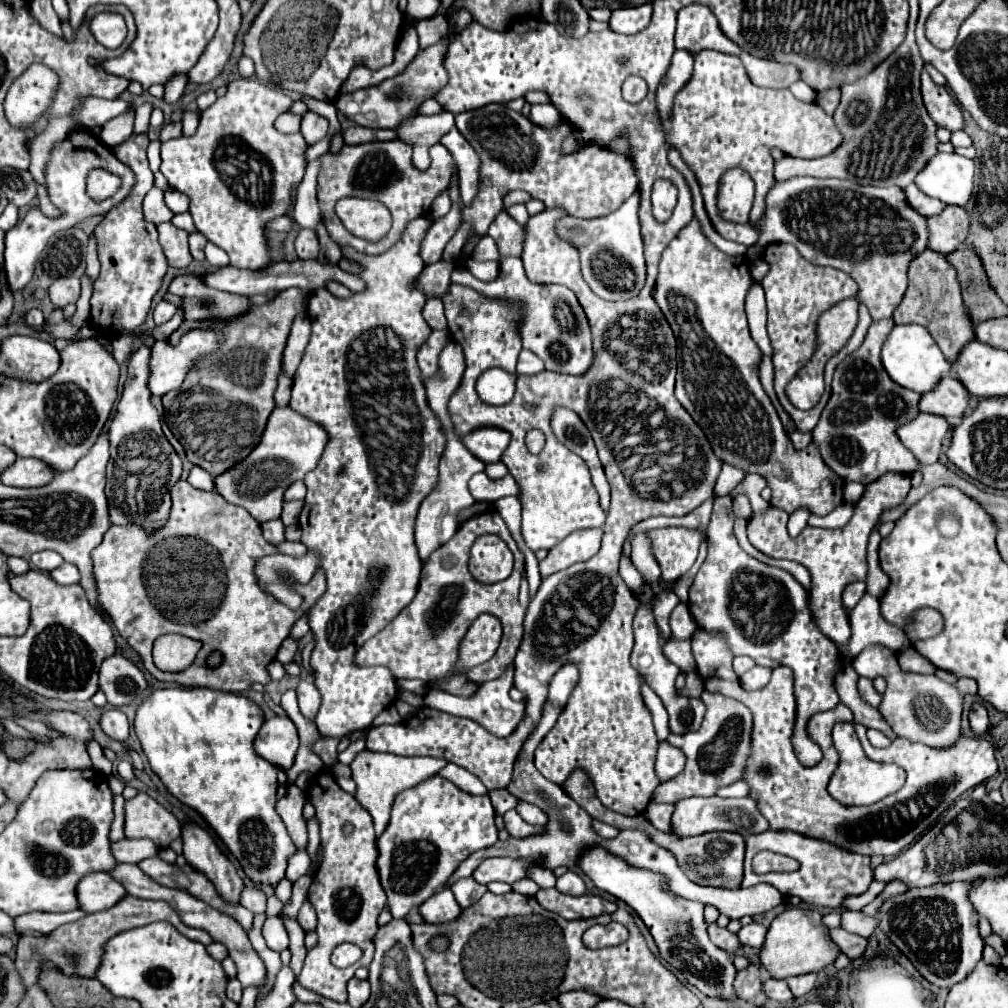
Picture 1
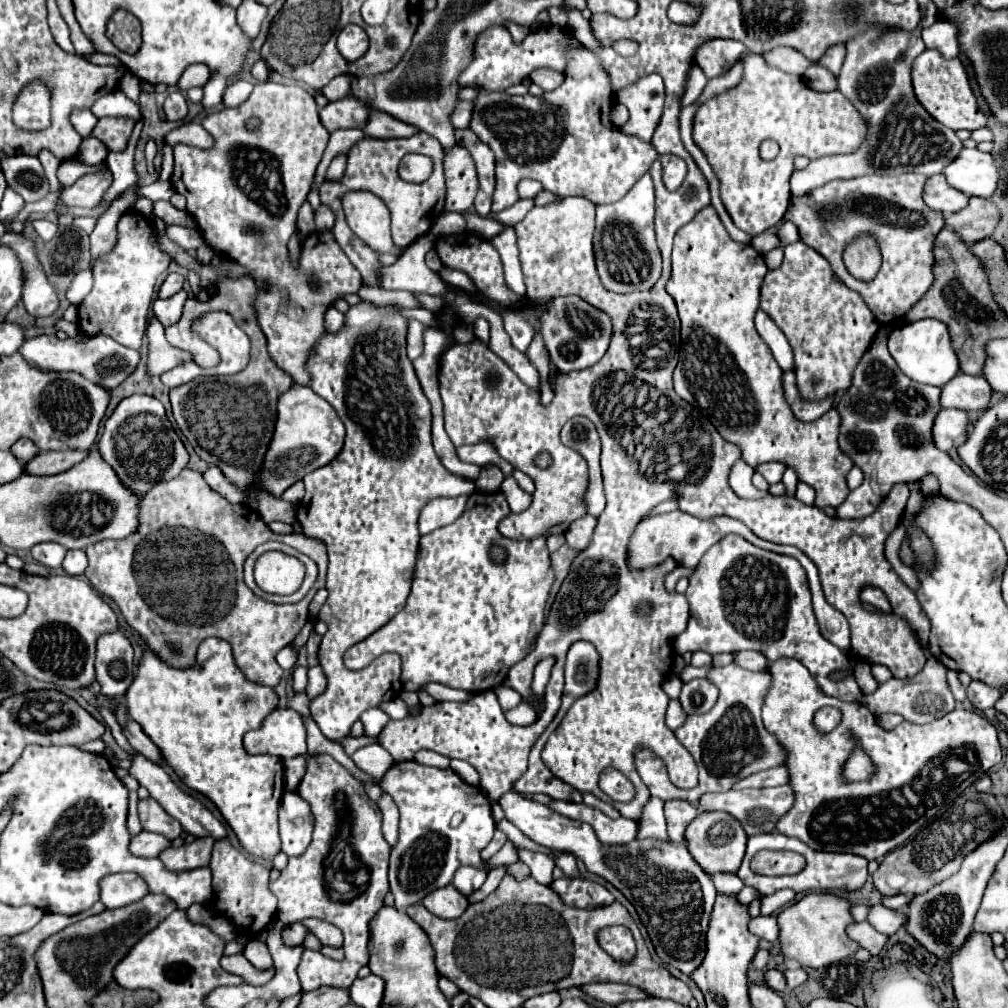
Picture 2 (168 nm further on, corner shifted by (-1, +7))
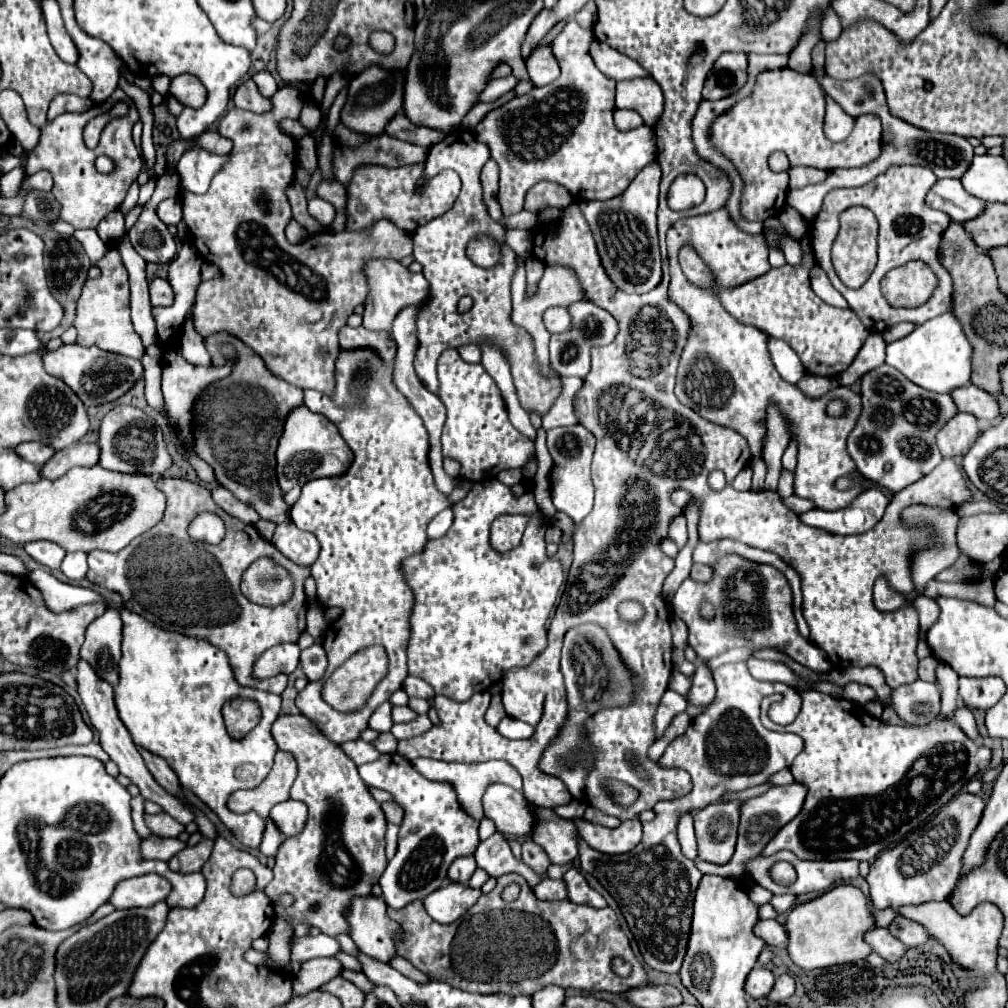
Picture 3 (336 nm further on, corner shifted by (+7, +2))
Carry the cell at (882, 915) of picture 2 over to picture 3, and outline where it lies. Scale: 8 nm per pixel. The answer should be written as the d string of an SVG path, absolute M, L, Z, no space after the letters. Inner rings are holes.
M905 917L895 919L895 923L891 923L891 927L887 927L887 929L891 931L891 935L895 935L907 947L923 945L927 941L927 937L929 937L929 933L925 931L923 925L911 921L911 919L905 919Z

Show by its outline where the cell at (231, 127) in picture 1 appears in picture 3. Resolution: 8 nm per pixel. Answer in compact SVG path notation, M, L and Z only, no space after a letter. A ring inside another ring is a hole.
M285 85L271 95L269 101L271 109L267 113L253 113L237 107L229 109L217 125L219 135L233 139L229 161L219 169L219 173L215 173L207 193L195 195L185 189L179 191L183 221L189 227L193 245L199 249L203 259L215 263L223 271L223 276L217 281L202 282L197 289L197 301L193 306L195 329L201 337L227 331L261 355L273 375L299 389L315 389L331 395L335 387L335 359L341 351L337 331L345 325L355 305L361 305L367 297L367 281L361 273L363 263L377 257L393 257L399 261L413 253L413 241L411 235L399 231L391 221L383 219L377 221L367 233L323 231L321 243L318 236L310 236L304 243L291 245L285 239L285 227L291 219L291 205L285 189L291 185L295 175L297 139L285 133L279 123L281 119L299 119L303 97L297 87Z

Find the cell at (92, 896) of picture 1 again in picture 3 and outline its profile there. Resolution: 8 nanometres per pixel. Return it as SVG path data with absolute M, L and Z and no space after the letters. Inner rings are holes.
M141 875L133 879L123 879L117 883L109 903L115 909L131 909L131 907L151 907L157 901L165 901L171 885L167 879L159 875Z

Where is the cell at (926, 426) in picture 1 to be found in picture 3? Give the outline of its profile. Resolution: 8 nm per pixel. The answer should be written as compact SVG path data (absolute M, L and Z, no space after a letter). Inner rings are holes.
M957 413L951 417L937 433L937 447L943 457L953 457L965 453L973 441L979 437L977 419L969 413Z

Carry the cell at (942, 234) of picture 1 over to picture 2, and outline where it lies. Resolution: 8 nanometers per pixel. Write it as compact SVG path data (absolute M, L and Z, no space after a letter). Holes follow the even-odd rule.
M971 198L971 206L967 206L967 210L959 210L959 214L949 214L945 218L945 226L951 226L963 242L971 246L983 238L989 238L999 220L1001 214L991 200Z

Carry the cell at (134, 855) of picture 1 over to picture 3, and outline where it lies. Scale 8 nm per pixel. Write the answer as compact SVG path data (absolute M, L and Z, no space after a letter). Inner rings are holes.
M151 835L151 837L141 841L143 859L169 861L183 847L185 847L185 843L181 843L179 839L165 839L165 837L155 837L155 835Z

